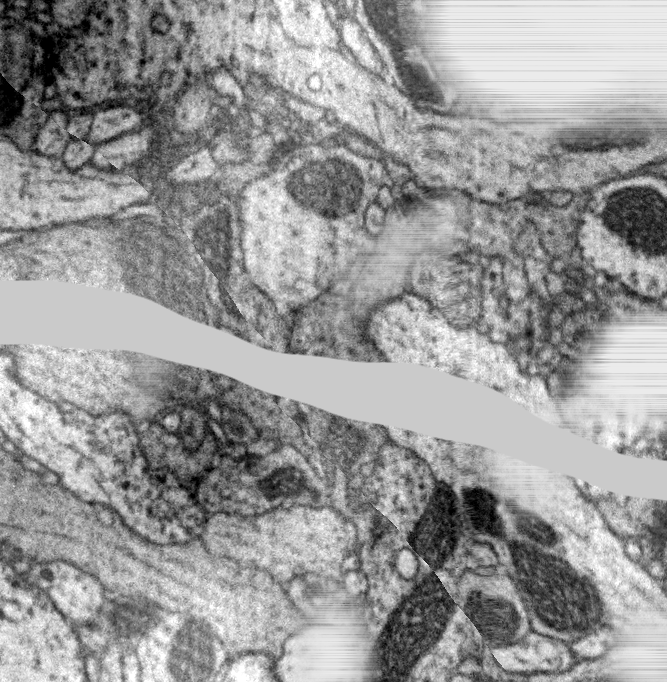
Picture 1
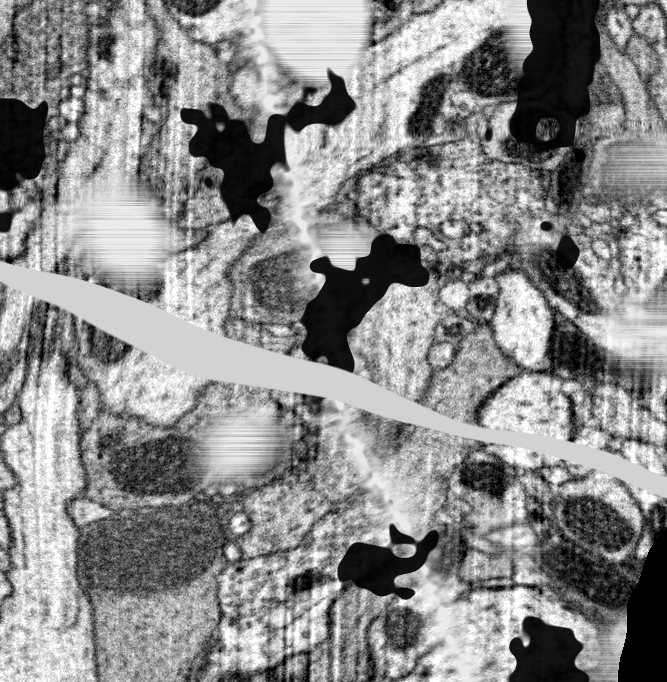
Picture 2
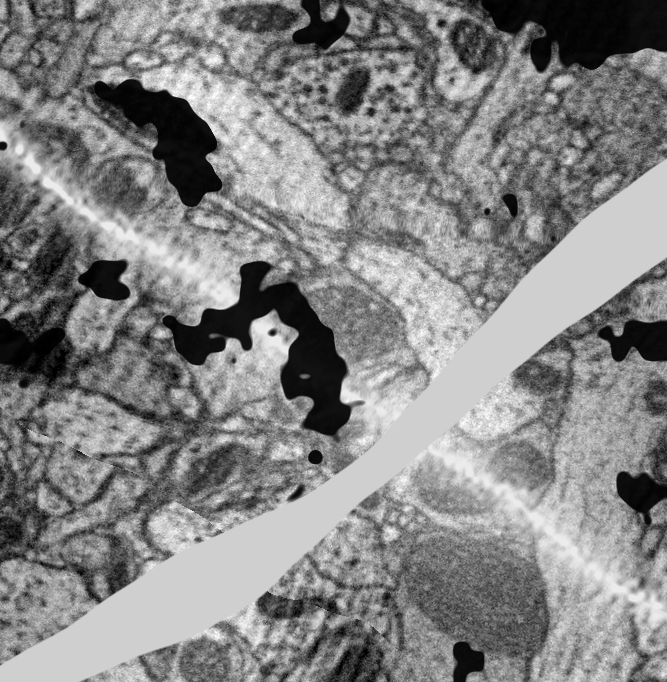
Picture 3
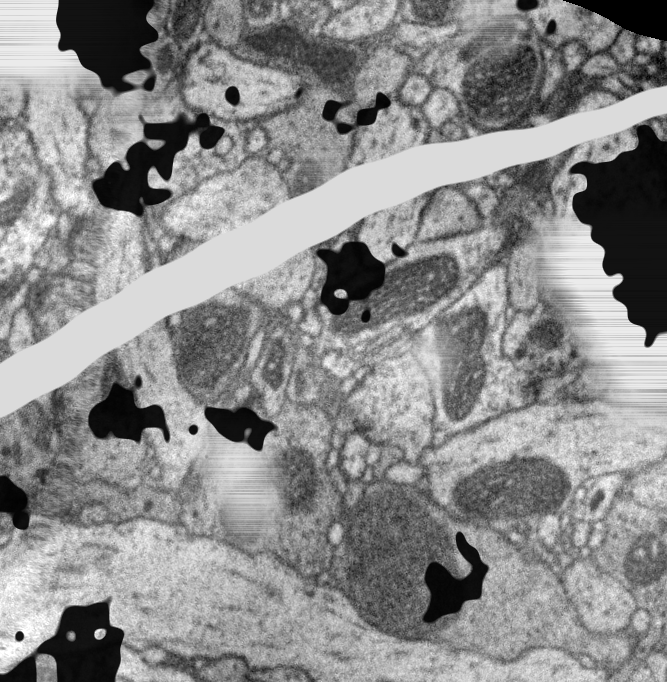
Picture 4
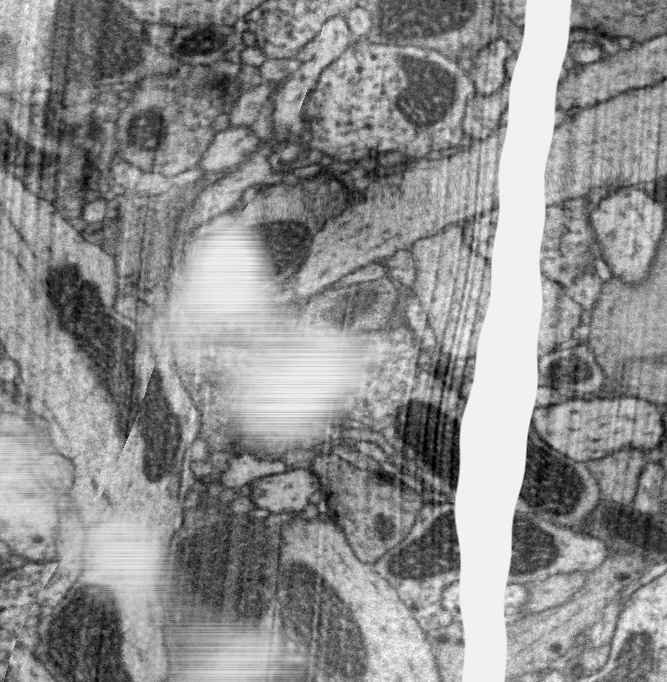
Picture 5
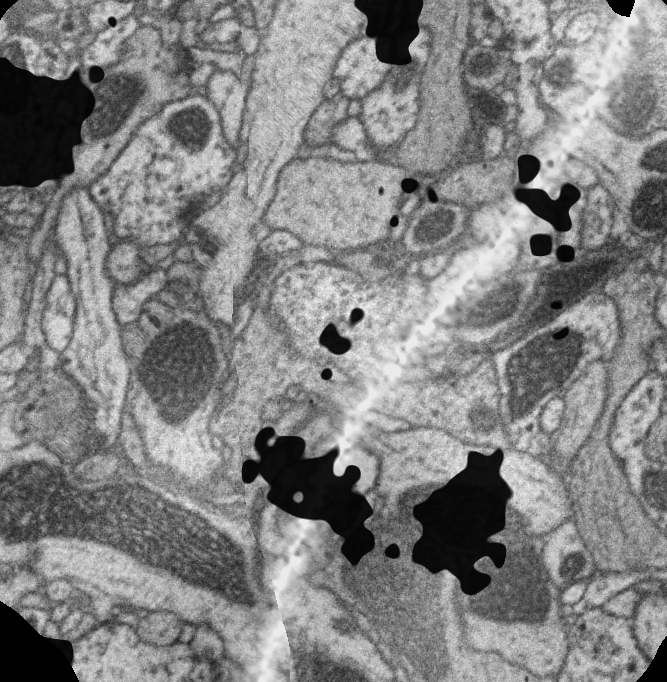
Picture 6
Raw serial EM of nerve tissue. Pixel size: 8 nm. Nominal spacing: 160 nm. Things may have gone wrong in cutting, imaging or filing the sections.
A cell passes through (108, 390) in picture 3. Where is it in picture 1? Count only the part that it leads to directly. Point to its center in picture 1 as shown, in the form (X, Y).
(5, 511)

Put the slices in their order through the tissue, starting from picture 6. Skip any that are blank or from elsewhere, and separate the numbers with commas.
6, 5, 4, 3, 2, 1

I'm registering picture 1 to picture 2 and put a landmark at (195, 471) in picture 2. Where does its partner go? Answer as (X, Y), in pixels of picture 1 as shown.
(234, 324)

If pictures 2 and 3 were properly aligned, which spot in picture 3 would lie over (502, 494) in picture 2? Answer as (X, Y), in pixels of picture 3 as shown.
(56, 474)

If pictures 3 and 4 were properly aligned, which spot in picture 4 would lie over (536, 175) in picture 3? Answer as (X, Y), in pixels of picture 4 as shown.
(2, 465)

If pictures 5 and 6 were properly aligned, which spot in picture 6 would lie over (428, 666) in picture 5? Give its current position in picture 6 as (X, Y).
(593, 482)

